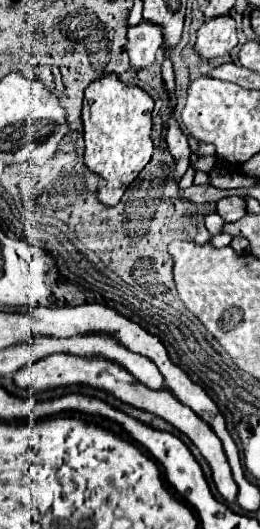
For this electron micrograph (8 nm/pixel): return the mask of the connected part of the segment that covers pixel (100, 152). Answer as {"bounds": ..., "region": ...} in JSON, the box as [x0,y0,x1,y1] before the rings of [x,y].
{"bounds":[84,73,154,205],"region":[[[108,73],[92,81],[84,91],[84,141],[86,167],[98,173],[106,183],[98,191],[98,199],[104,205],[116,205],[126,187],[146,167],[154,153],[152,143],[152,109],[154,99],[140,87],[120,81],[116,73]]]}

